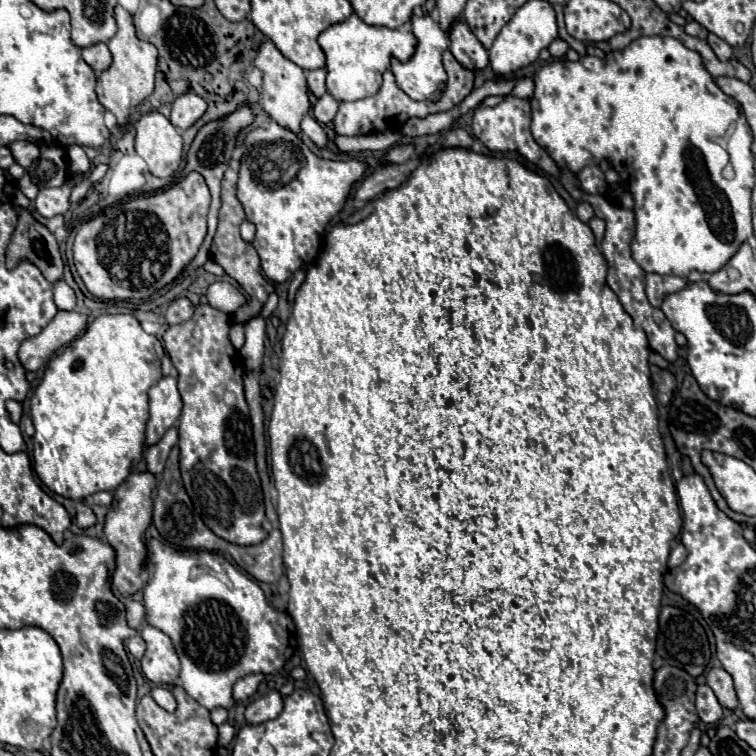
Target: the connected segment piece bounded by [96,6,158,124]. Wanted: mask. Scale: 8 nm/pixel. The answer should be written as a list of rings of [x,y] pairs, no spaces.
[[[116,6],[114,18],[118,24],[118,32],[114,34],[114,38],[108,40],[108,48],[112,52],[112,64],[104,72],[98,74],[96,94],[98,94],[100,104],[118,118],[118,124],[126,124],[126,120],[130,116],[128,110],[132,106],[138,106],[146,96],[150,96],[154,92],[158,52],[156,52],[154,44],[144,42],[136,36],[136,28],[134,28],[134,20],[132,20],[130,12],[124,12],[124,8]]]

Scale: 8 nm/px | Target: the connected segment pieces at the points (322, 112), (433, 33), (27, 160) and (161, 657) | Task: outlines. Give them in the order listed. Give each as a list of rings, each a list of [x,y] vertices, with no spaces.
[[[324,94],[322,98],[318,98],[318,102],[312,106],[312,112],[314,112],[314,118],[320,122],[320,124],[328,124],[336,112],[338,112],[338,102],[330,96],[330,94]]]
[[[412,16],[410,20],[412,24],[412,34],[416,36],[418,44],[414,54],[410,56],[410,60],[400,62],[396,58],[392,58],[392,72],[396,76],[396,84],[412,98],[412,100],[438,100],[440,92],[446,86],[446,72],[442,66],[442,52],[448,48],[448,36],[446,32],[442,32],[440,24],[432,20],[432,16]]]
[[[12,142],[8,148],[10,148],[14,160],[16,160],[22,168],[28,168],[28,166],[38,158],[38,154],[40,154],[38,146],[32,144],[32,142]]]
[[[144,626],[140,636],[148,644],[148,650],[142,658],[144,676],[156,686],[158,684],[174,686],[180,674],[180,660],[174,652],[170,638],[154,626]]]

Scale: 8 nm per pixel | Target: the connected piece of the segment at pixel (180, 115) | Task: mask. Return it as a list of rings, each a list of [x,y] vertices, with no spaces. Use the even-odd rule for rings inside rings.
[[[188,92],[188,94],[182,94],[182,96],[178,96],[178,98],[174,100],[174,104],[172,104],[172,114],[170,114],[170,122],[172,122],[176,128],[186,130],[186,128],[190,128],[204,112],[206,112],[206,102],[204,102],[200,96]]]

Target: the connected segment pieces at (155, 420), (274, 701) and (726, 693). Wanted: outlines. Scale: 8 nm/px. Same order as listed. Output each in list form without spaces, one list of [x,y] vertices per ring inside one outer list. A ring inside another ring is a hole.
[[[166,376],[148,390],[150,420],[146,424],[146,446],[158,444],[160,436],[172,428],[182,414],[182,398],[176,388],[176,378]]]
[[[270,692],[246,708],[246,722],[248,724],[262,724],[264,720],[272,720],[282,712],[282,696],[278,692]]]
[[[712,668],[708,674],[706,674],[706,684],[714,690],[718,702],[724,706],[724,708],[738,708],[738,696],[734,692],[734,684],[732,684],[732,676],[724,670],[724,668]]]

